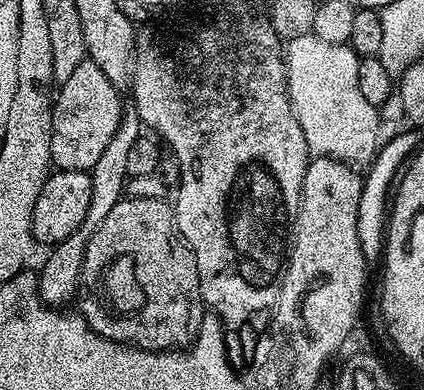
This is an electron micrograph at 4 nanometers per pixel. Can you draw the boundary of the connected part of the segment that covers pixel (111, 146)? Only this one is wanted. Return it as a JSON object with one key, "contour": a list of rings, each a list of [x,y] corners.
{"contour":[[[133,109],[125,110],[121,117],[120,126],[117,127],[116,133],[112,135],[111,142],[108,143],[108,147],[104,149],[103,154],[100,155],[100,158],[97,159],[89,172],[92,179],[92,198],[88,205],[88,214],[84,217],[84,222],[80,223],[80,227],[68,239],[53,246],[53,249],[49,252],[51,254],[47,257],[42,269],[40,268],[39,270],[38,295],[47,305],[60,307],[75,298],[77,288],[81,282],[88,240],[96,233],[102,221],[110,214],[110,210],[114,208],[114,205],[123,198],[129,178],[127,171],[129,149],[141,135],[142,124],[138,113]]]}

